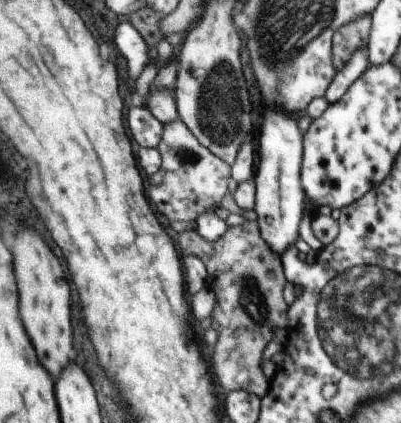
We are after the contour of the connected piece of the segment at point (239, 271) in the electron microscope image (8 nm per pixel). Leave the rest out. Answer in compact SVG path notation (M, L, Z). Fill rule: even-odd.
M255 220L243 222L243 226L229 226L223 238L213 244L203 240L195 230L179 234L177 244L183 254L201 258L207 266L207 284L215 292L211 328L219 334L213 350L213 374L217 374L217 384L225 392L249 392L265 398L271 384L259 366L261 352L271 340L273 330L279 326L285 328L285 320L289 320L285 318L285 310L289 308L281 296L285 286L285 272L281 272L283 256L269 248Z

